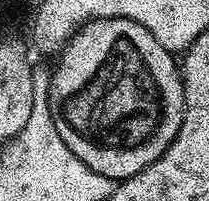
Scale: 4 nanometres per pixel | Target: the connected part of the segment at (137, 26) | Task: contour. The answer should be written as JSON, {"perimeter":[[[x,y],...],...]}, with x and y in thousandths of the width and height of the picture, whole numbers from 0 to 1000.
{"perimeter":[[[445,85],[330,184],[321,219],[278,269],[287,308],[273,313],[249,388],[220,408],[230,527],[239,572],[258,592],[258,632],[278,632],[278,672],[297,672],[316,731],[335,731],[335,751],[354,771],[373,771],[373,791],[392,791],[392,811],[411,811],[411,831],[469,851],[469,871],[507,871],[569,910],[598,881],[636,881],[646,861],[679,856],[699,826],[751,801],[794,751],[794,731],[852,672],[852,632],[871,612],[880,567],[880,408],[866,348],[852,338],[847,289],[837,303],[823,284],[837,279],[809,244],[775,234],[775,214],[756,214],[756,194],[737,194],[737,174],[718,154],[699,154],[699,134],[679,134],[679,114],[641,114],[598,85]]]}

